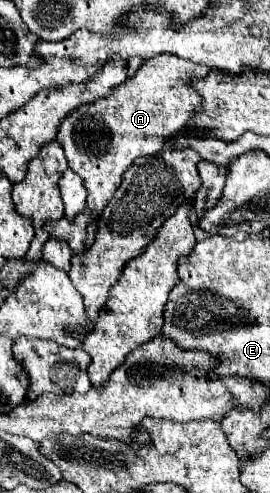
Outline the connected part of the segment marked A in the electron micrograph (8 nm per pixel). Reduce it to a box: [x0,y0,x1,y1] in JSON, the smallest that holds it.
[57,55,209,249]

